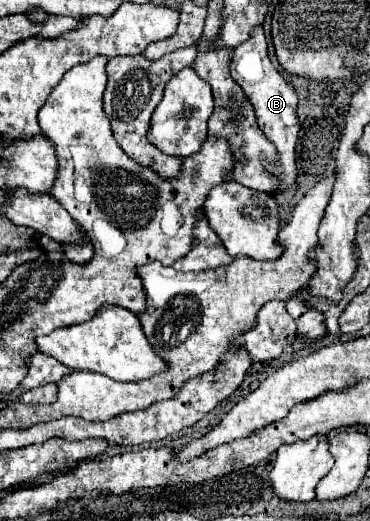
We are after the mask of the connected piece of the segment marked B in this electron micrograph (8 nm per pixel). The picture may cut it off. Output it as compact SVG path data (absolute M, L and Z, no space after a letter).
M257 27L249 41L237 45L233 49L233 61L231 61L231 77L243 87L245 95L249 97L255 115L257 115L257 125L259 129L267 135L269 141L273 141L279 159L277 163L265 163L265 169L279 179L279 189L287 191L295 185L297 181L297 165L295 165L295 145L297 145L297 135L299 135L299 119L297 119L297 93L293 85L289 85L283 75L273 67L267 55L267 41L263 35L263 27Z

